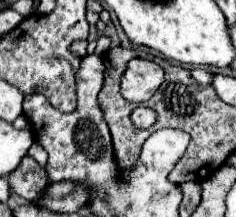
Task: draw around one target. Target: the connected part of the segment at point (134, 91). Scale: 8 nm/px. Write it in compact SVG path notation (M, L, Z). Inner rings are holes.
M132 59L120 79L123 97L134 103L149 100L164 81L164 71L148 59Z

